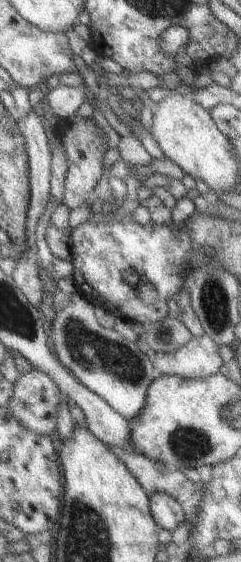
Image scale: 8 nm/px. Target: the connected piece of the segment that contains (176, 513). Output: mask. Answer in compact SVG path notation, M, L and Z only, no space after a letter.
M154 492L149 498L150 512L158 528L172 532L176 529L176 526L180 526L184 522L187 515L178 500L160 492Z

